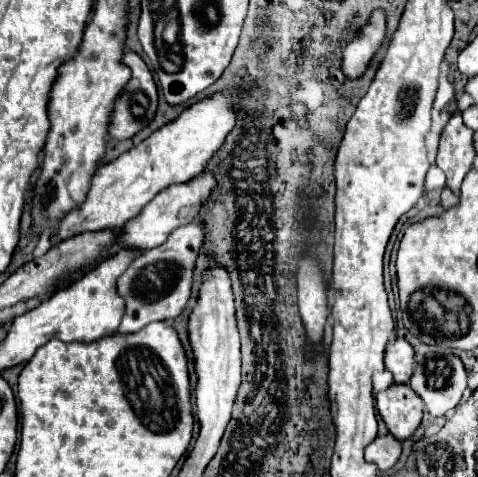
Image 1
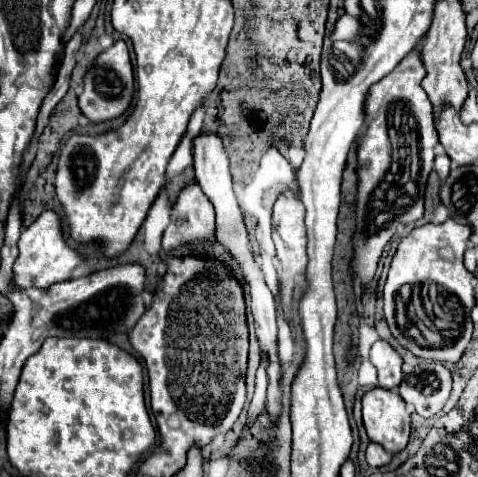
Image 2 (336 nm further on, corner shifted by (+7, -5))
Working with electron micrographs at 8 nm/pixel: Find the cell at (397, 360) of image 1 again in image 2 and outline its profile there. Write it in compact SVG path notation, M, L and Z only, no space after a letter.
M377 340L371 348L371 354L369 354L369 360L375 364L377 368L377 374L379 374L379 386L381 388L389 388L389 390L395 390L401 380L403 380L403 374L401 374L401 356L397 354L397 350L385 342L385 340Z

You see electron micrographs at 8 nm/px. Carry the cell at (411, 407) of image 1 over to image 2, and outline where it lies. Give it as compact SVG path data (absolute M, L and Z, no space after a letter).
M371 388L363 394L363 424L367 430L367 436L371 442L381 444L391 454L401 452L409 442L409 430L411 430L411 418L405 410L403 398L395 390L385 388Z

